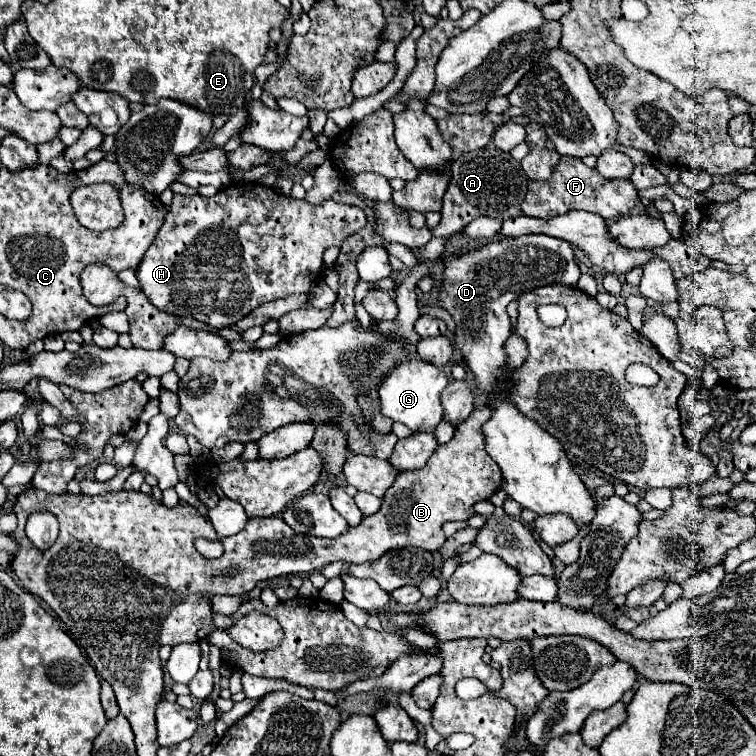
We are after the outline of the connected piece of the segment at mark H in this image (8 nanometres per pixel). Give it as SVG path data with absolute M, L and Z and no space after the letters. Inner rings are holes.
M257 182L229 184L225 190L219 190L209 198L199 194L173 194L165 226L159 230L137 268L139 286L163 312L177 316L189 314L215 328L231 326L265 302L291 294L307 294L311 284L321 276L325 264L323 252L329 246L341 246L349 234L359 232L365 224L367 216L357 206L336 203L331 198L323 204L311 204L307 200L275 194L273 188Z

